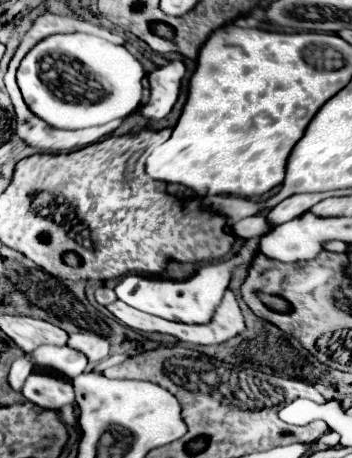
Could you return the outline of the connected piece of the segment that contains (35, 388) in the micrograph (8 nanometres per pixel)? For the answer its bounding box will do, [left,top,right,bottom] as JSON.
[22,373,74,411]

